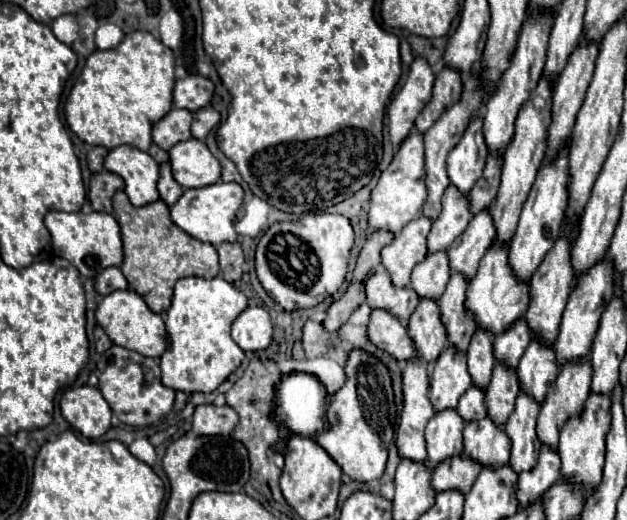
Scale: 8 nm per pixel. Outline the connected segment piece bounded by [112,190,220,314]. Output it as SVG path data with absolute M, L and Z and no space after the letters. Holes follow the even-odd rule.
M118 190L112 200L114 200L114 216L120 222L124 242L124 264L120 266L120 270L124 272L130 288L144 298L144 302L152 312L160 314L170 306L176 280L184 276L214 278L220 272L216 248L212 244L186 236L176 224L172 224L170 208L166 202L156 200L152 204L138 208L130 204L124 190ZM160 266L170 266L170 276L168 272L162 272Z

